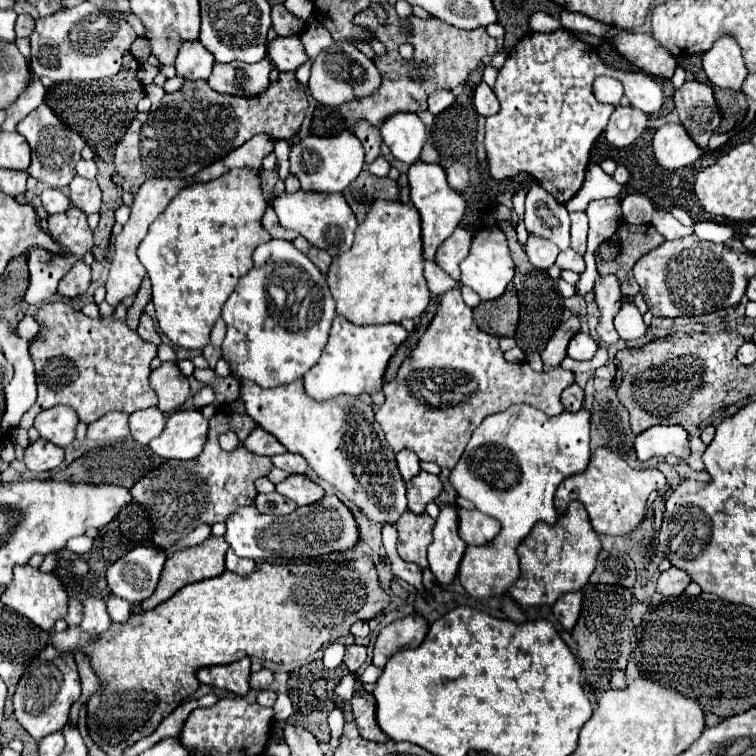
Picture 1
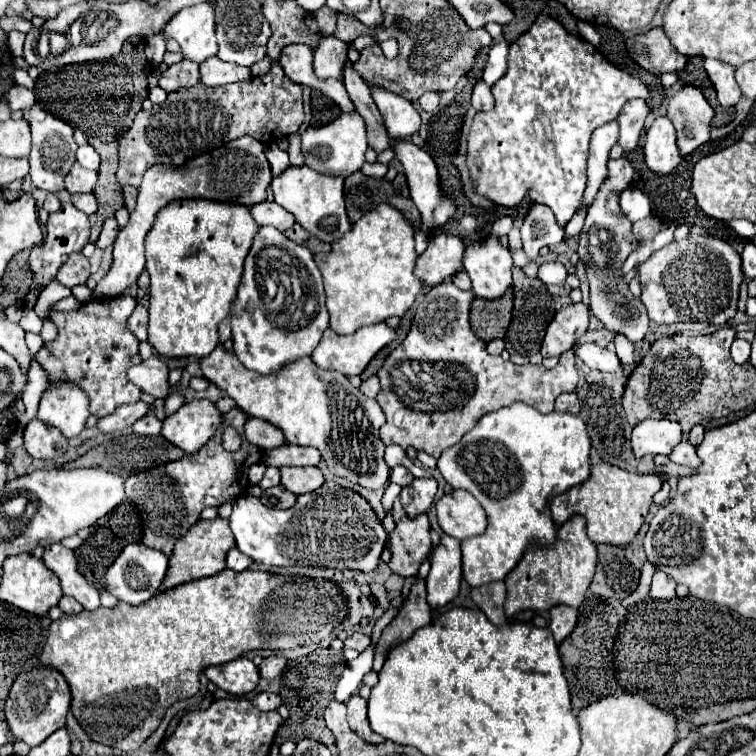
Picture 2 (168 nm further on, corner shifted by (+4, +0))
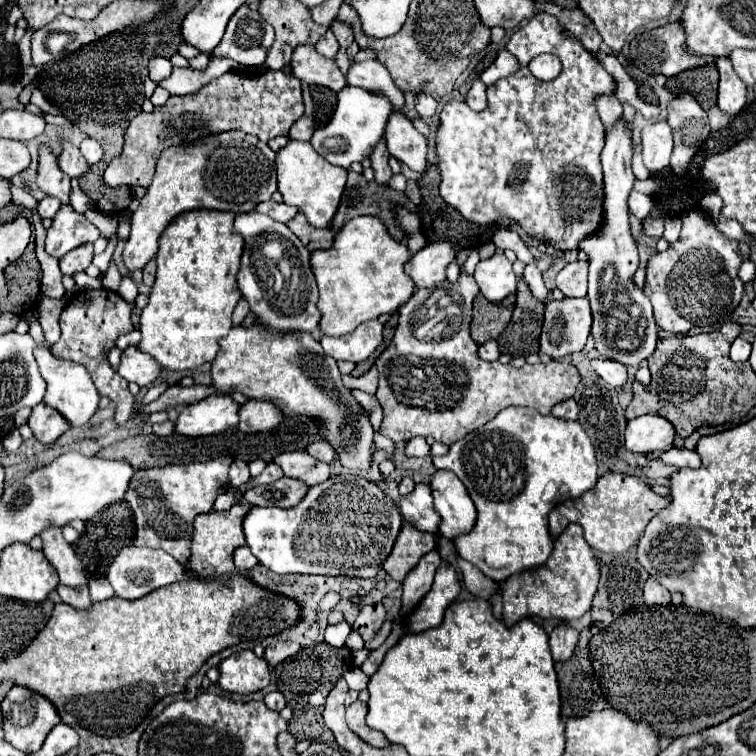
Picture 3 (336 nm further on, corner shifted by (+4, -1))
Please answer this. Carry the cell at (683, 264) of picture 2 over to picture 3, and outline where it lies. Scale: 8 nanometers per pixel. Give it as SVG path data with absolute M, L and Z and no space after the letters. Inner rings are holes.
M700 210L686 212L682 216L682 222L684 222L684 234L674 244L670 244L666 252L658 252L648 260L646 284L644 284L644 292L654 306L656 324L672 334L684 334L694 326L710 326L726 320L742 298L742 280L738 278L742 256L738 250L738 242L720 234L718 228L712 224L710 216Z

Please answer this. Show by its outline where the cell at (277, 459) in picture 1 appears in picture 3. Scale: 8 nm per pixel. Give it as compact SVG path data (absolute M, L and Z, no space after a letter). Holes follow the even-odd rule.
M314 442L314 444L310 444L306 450L308 450L314 458L318 458L318 460L322 460L322 462L328 462L328 464L336 458L336 454L334 454L334 450L332 450L332 446L330 446L328 442Z

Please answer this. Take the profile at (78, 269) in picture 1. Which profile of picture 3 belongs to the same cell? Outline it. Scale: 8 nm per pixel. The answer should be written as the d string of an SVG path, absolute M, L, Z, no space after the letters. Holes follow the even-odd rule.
M86 242L84 246L78 246L76 250L70 250L64 258L60 258L60 270L62 274L72 276L74 272L84 272L94 256L94 244Z

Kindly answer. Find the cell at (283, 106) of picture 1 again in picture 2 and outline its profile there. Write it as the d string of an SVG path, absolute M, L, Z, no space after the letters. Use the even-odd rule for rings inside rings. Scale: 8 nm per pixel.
M276 63L264 77L250 77L248 81L232 85L206 87L198 81L194 87L168 93L162 105L154 105L150 111L142 109L136 115L132 127L120 139L116 177L124 187L128 181L140 181L152 165L184 167L190 159L216 149L216 145L220 147L244 135L262 143L276 141L296 133L302 119L302 89L290 81Z

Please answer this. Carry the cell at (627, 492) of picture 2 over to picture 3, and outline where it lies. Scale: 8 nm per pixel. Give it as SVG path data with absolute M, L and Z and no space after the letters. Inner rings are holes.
M606 472L598 478L598 484L592 490L588 490L576 500L566 500L564 504L556 506L556 510L552 510L548 532L556 540L568 524L576 522L584 528L584 538L590 548L606 554L622 554L638 542L646 524L668 504L670 498L654 494L652 488L638 476Z

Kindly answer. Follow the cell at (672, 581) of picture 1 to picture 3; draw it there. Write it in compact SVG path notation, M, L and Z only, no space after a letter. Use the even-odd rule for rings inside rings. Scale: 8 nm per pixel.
M648 578L644 584L644 602L648 606L660 606L660 604L670 604L670 592L660 586L654 578Z

